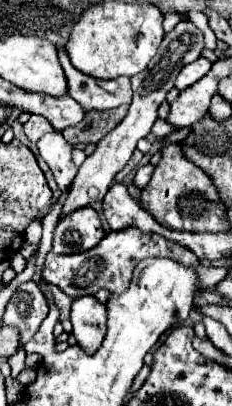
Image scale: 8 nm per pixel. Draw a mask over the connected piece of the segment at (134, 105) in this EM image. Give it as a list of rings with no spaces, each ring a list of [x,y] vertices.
[[[181,20],[161,42],[157,54],[151,58],[149,66],[131,78],[131,84],[133,84],[133,102],[129,106],[129,112],[127,116],[119,122],[119,126],[115,126],[95,148],[95,152],[91,156],[87,156],[87,160],[83,162],[83,166],[79,168],[79,174],[75,176],[75,182],[71,184],[71,192],[63,204],[63,210],[61,210],[61,216],[77,210],[77,208],[83,208],[83,206],[89,206],[91,202],[95,200],[103,200],[105,194],[109,192],[109,186],[111,182],[115,180],[117,172],[123,170],[123,166],[127,164],[127,160],[131,158],[133,150],[137,148],[137,142],[145,136],[151,134],[151,128],[157,120],[157,110],[161,106],[161,102],[167,98],[167,92],[175,86],[175,78],[179,74],[179,70],[191,62],[195,62],[203,48],[205,48],[205,36],[195,28],[193,22],[189,20]]]

